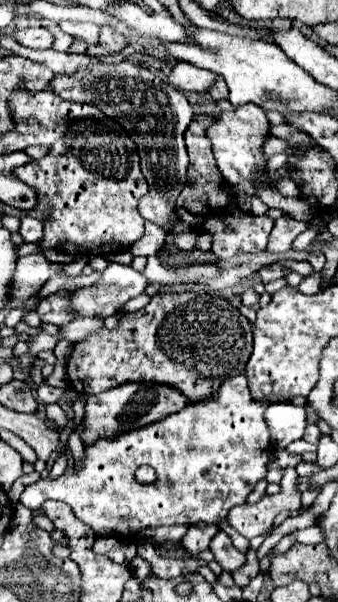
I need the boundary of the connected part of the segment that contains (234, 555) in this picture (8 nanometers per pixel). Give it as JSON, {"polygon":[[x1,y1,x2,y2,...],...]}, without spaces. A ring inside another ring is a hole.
{"polygon":[[219,530,219,532,213,536,211,552,213,552,215,560,219,562,219,566,223,566,223,568,229,570,229,572,233,572,233,570,237,570,239,566,245,564,245,554,241,554,241,552,233,546,231,538,229,538,223,530]]}

